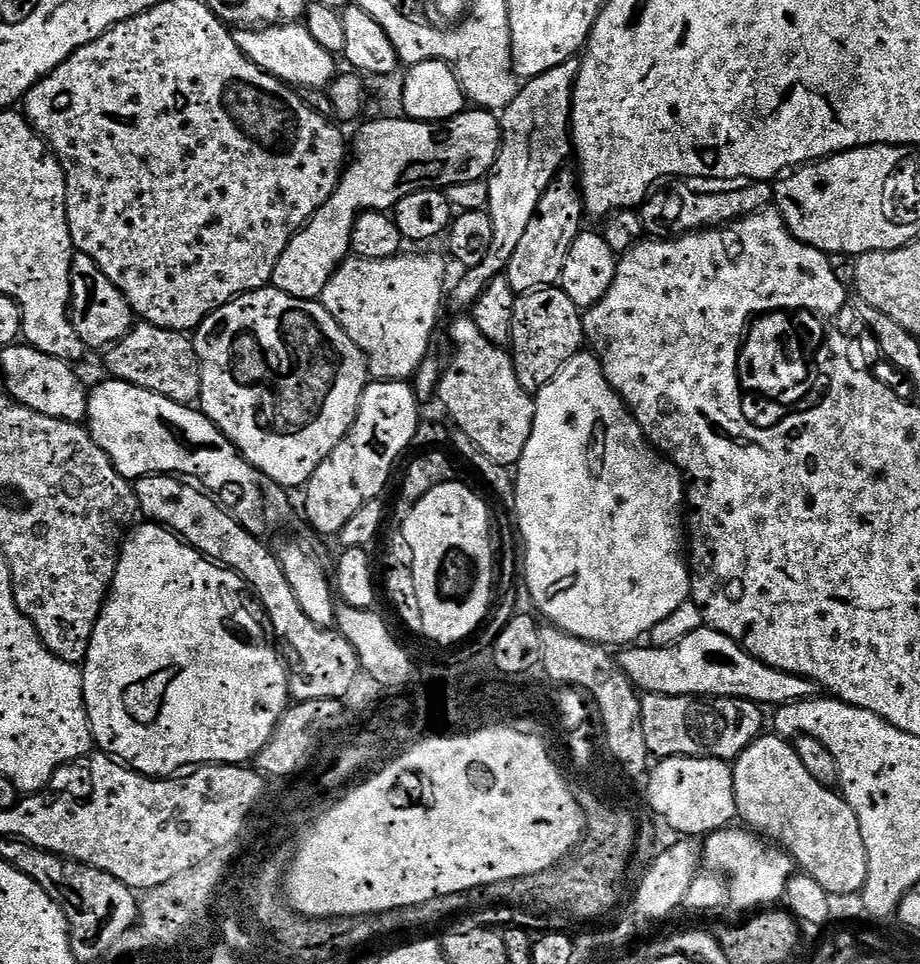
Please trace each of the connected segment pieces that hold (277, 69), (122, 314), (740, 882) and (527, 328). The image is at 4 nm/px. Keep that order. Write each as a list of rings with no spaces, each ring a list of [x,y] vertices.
[[[303,23],[274,24],[257,28],[245,28],[235,33],[236,45],[262,71],[269,72],[293,89],[323,88],[327,89],[338,75],[337,57],[322,50],[318,42],[310,35],[310,30]]]
[[[73,255],[70,290],[72,291],[70,305],[72,325],[78,338],[82,338],[85,349],[107,349],[119,342],[133,328],[134,313],[128,305],[128,300],[123,292],[118,290],[118,286],[114,286],[114,282],[110,282],[110,278],[102,274],[100,267],[89,256]]]
[[[729,826],[719,828],[716,832],[710,832],[702,840],[702,860],[705,865],[709,864],[713,873],[719,874],[728,881],[729,905],[733,904],[743,914],[751,913],[753,910],[763,909],[765,906],[772,906],[775,900],[785,899],[788,884],[794,875],[794,861],[783,848],[775,843],[769,842],[765,837],[749,830],[747,827]]]
[[[558,286],[526,292],[517,299],[510,355],[518,382],[529,394],[535,394],[542,386],[549,384],[558,370],[579,354],[585,344],[582,309],[574,306],[574,302],[570,302]]]

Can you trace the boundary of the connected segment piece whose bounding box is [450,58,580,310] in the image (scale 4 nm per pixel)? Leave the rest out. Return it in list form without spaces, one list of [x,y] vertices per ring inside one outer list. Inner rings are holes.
[[[573,58],[562,62],[562,66],[554,66],[554,70],[546,70],[546,74],[538,74],[533,80],[525,80],[519,85],[516,97],[513,98],[507,106],[502,109],[499,113],[500,117],[500,149],[496,155],[496,161],[492,167],[492,171],[488,173],[486,177],[486,183],[488,186],[488,203],[486,205],[486,211],[490,214],[490,222],[494,226],[494,238],[490,242],[490,250],[486,253],[486,258],[482,262],[478,262],[478,266],[467,269],[463,273],[464,277],[457,282],[456,285],[451,285],[450,288],[450,300],[453,300],[458,307],[464,308],[464,310],[471,309],[472,304],[476,299],[482,294],[482,290],[486,290],[486,286],[490,286],[490,282],[494,278],[505,275],[508,270],[508,263],[510,262],[510,257],[514,255],[514,249],[519,245],[520,240],[524,235],[526,235],[526,229],[530,226],[530,222],[534,219],[534,210],[538,210],[538,202],[542,202],[542,194],[546,194],[546,190],[551,188],[556,177],[560,175],[562,169],[565,167],[564,164],[573,155],[574,149],[572,147],[572,95],[574,94],[574,86],[576,85],[576,79],[578,78],[578,70],[580,69],[580,60]]]

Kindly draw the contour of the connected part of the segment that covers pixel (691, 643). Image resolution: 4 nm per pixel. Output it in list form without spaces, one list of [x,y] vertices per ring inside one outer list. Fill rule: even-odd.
[[[707,626],[699,628],[694,634],[686,634],[682,642],[665,648],[653,648],[651,646],[628,646],[619,653],[620,668],[630,678],[630,682],[644,694],[666,694],[667,696],[733,696],[743,700],[752,700],[761,706],[779,706],[789,704],[795,700],[809,700],[817,695],[817,685],[807,680],[805,676],[795,676],[789,672],[783,672],[777,668],[771,668],[754,658],[745,650],[739,648],[730,638],[723,636],[721,632],[715,632]]]

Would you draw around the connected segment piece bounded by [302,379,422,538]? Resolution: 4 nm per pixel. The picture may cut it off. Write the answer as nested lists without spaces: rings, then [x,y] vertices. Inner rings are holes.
[[[373,379],[368,388],[362,394],[362,402],[358,406],[358,414],[350,426],[350,430],[330,450],[330,454],[314,470],[314,474],[308,479],[306,487],[303,489],[304,512],[308,515],[308,520],[312,523],[312,528],[316,532],[321,532],[324,536],[339,537],[340,531],[366,506],[366,502],[383,497],[384,487],[388,484],[388,479],[392,476],[392,467],[396,464],[396,459],[411,446],[417,439],[416,431],[422,421],[420,415],[421,397],[417,396],[415,387],[411,383],[402,380],[377,380]]]

